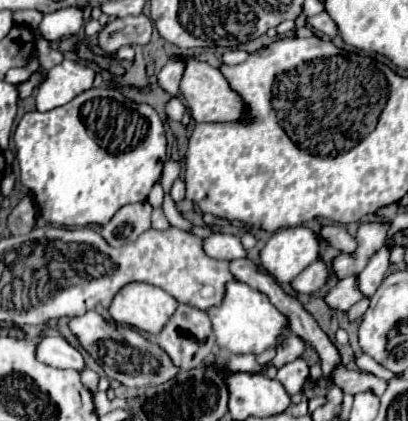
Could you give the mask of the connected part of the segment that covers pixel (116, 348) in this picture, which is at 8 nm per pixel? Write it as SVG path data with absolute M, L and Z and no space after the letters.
M88 311L82 317L70 319L70 329L80 339L82 347L96 359L96 363L102 363L102 369L110 379L120 381L126 387L150 387L160 385L170 379L174 379L182 369L172 363L168 353L158 345L144 339L136 329L128 325L116 325L112 321L106 321L96 311Z

